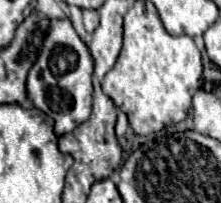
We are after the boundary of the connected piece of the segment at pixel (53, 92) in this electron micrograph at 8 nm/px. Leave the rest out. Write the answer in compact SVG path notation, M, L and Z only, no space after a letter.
M53 19L37 61L33 63L27 75L27 95L35 109L43 111L55 121L57 137L71 133L81 121L89 119L91 103L93 103L93 57L89 47L81 41L79 33L71 25L69 19Z

